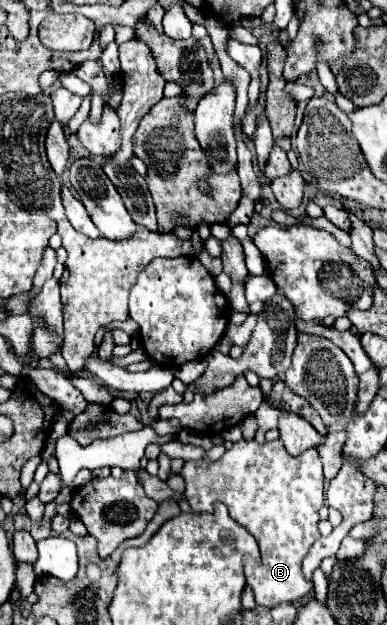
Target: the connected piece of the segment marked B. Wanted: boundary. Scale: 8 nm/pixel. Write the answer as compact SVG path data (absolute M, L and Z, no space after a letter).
M240 440L216 462L210 462L206 458L196 462L194 460L184 462L180 476L186 482L186 500L190 502L192 512L208 512L208 508L212 508L214 502L224 502L228 506L230 516L256 538L260 548L260 562L246 558L244 572L246 584L252 586L256 602L260 606L272 608L280 602L296 602L298 598L302 598L312 590L312 584L306 582L302 574L302 560L310 550L310 546L320 536L318 510L324 506L324 476L316 448L302 452L300 456L290 456L280 440L266 444L258 444L256 440L252 442Z

